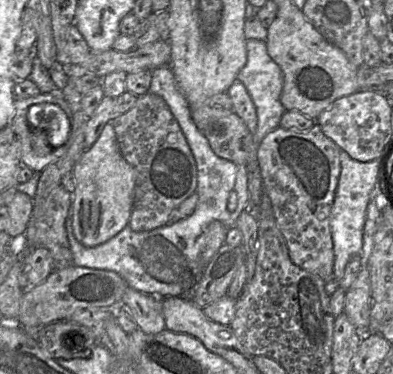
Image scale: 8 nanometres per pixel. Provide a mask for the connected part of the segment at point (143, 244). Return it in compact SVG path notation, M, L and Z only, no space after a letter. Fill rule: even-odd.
M159 67L152 71L149 92L159 95L165 100L174 118L177 120L194 156L198 179L195 191L198 194L198 202L194 212L178 222L172 224L167 223L162 227L150 231L135 232L127 225L110 240L95 247L85 247L76 240L70 220L66 220L65 226L73 255L73 266L114 271L127 282L129 287L146 294L159 296L161 298L185 297L190 299L191 288L197 284L201 278L201 252L204 249L204 233L207 227L212 221L218 220L230 229L236 226L236 221L241 212L249 208L247 170L245 165L237 165L232 161L218 157L211 149L208 140L191 118L189 104L176 83L171 67ZM212 173L216 173L220 177L220 186L217 190L210 186ZM232 190L237 192L237 207L234 211L229 211L227 204L229 194Z

